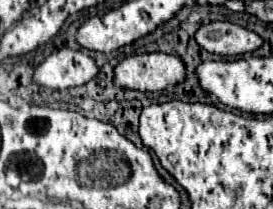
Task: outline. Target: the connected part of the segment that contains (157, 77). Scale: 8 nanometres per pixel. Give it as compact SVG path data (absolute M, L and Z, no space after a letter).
M133 54L115 66L113 82L119 88L157 92L185 78L185 66L171 54Z

